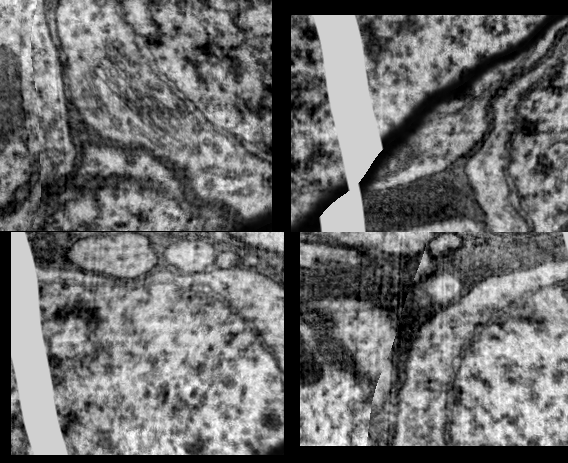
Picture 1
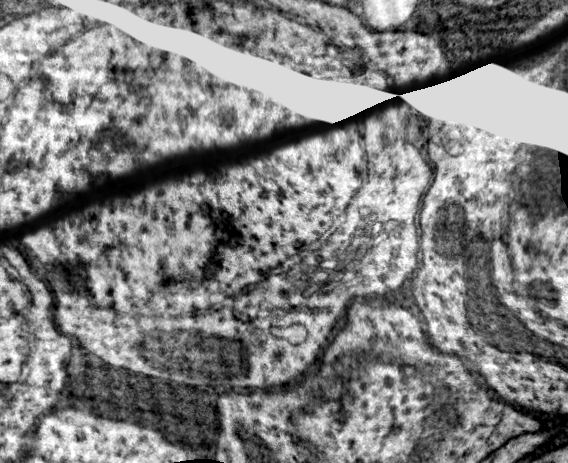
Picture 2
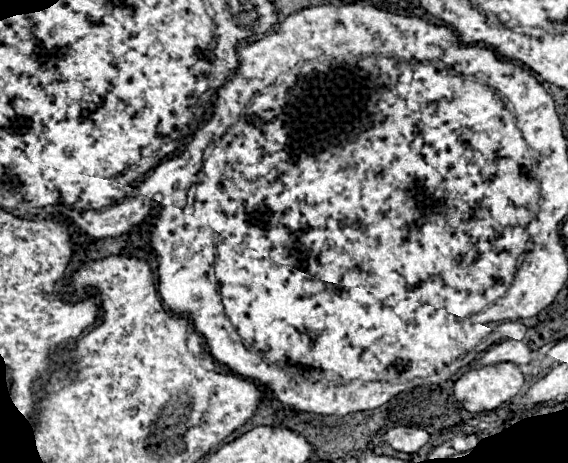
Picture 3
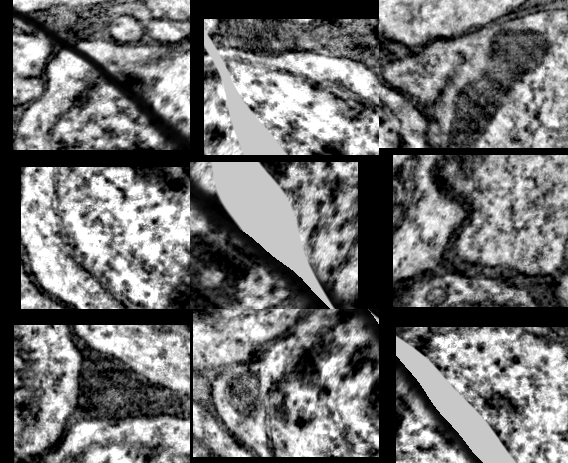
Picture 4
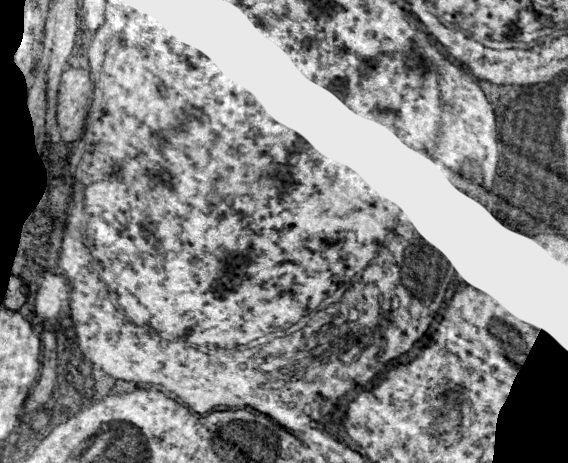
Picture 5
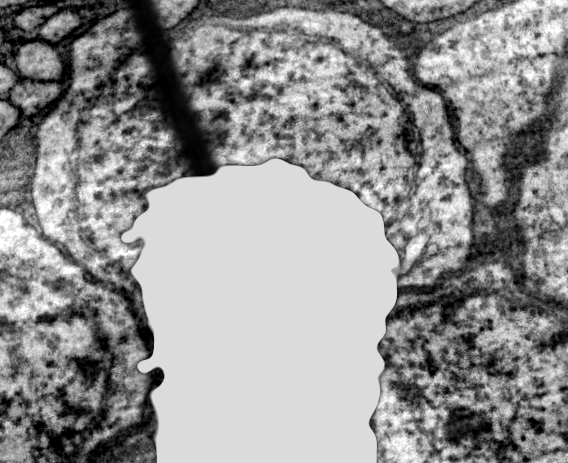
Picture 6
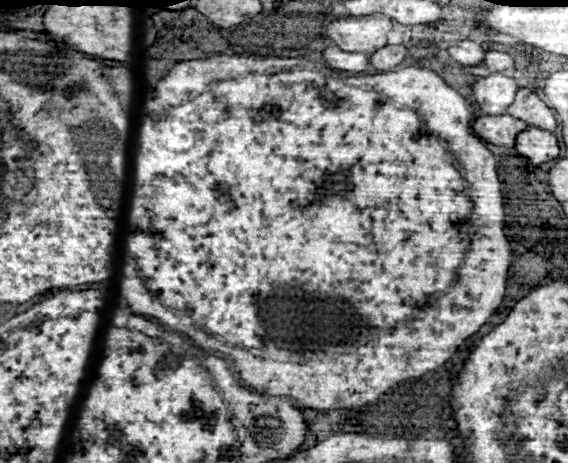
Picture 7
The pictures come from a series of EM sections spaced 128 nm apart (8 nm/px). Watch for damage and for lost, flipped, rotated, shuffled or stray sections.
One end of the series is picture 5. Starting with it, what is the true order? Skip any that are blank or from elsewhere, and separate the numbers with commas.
5, 2, 1, 6, 3, 4, 7

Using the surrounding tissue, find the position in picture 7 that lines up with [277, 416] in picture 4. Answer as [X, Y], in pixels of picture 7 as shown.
[220, 454]

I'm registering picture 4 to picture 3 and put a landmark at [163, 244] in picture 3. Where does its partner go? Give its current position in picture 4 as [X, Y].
[441, 259]

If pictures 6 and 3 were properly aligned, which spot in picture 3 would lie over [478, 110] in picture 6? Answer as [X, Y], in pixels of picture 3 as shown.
[169, 366]

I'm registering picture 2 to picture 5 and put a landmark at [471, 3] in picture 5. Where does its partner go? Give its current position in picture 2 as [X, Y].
[5, 316]

